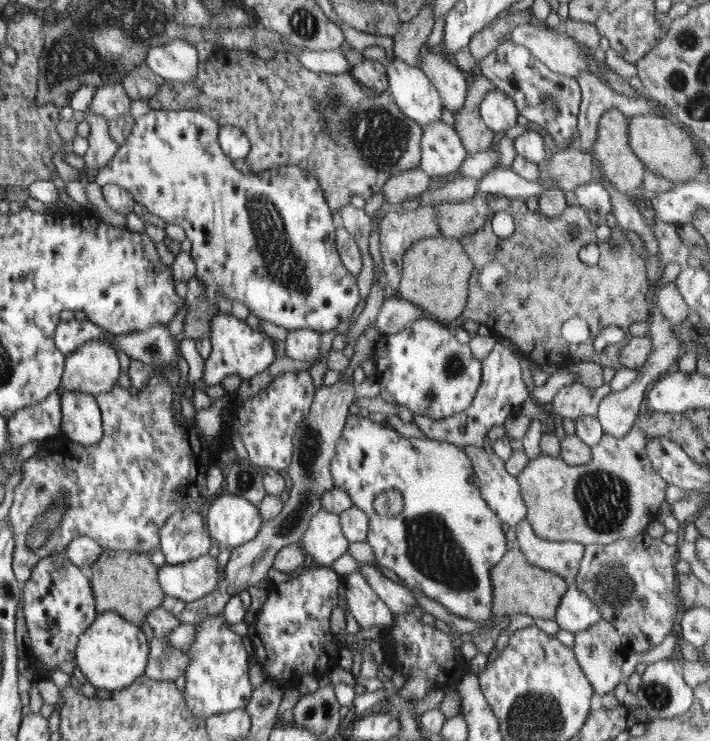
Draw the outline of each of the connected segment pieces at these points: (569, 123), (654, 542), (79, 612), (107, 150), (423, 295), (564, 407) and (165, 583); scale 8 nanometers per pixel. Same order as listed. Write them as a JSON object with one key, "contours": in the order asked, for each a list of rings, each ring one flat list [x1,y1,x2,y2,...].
{"contours":[[[512,40,504,41,478,63,482,76,486,76,496,89,515,99,519,114,539,130,550,134,560,147,559,151,568,148,566,144,577,136,579,106,582,104,582,87,578,79,552,71,527,47]],[[646,530,629,539,586,547,586,554,574,583,584,594,590,595,592,602,602,610,602,617,616,627,628,645,629,652,646,653,651,647,660,644,674,630,674,617,683,611,678,594,674,591,677,578,675,565,679,559,677,547,678,545,666,544,663,539,650,537]],[[65,551,49,554,38,562,32,570,30,580,24,582,23,585,22,610,32,652,28,659,34,666,35,677,49,677,52,671,60,670,64,662,72,662,72,659,76,658,76,647,80,635,94,622,98,613,95,591,87,571,76,566,67,557]],[[93,112,87,113,85,120,90,125,88,150,83,155,87,168,84,171,102,168,118,152,118,143,112,140,108,133,108,118]],[[438,235,417,241,402,259,403,274,398,296,422,308,437,321,454,320,466,306,466,282,475,270,475,262,458,239]],[[574,382,556,392,548,406,549,415,553,420,566,417,574,421,581,416,596,417,600,400,610,392,608,383,591,389]],[[206,554,180,564,159,566,159,582,165,593,191,603,216,593,218,583,225,577,217,559]]]}

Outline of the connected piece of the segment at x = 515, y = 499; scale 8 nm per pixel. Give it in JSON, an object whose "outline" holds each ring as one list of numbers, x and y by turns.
{"outline":[[470,445,464,449,475,467,488,506,499,515,502,522,515,528,515,524,527,516,527,506,521,497,517,477,506,472,505,461,495,452,486,452,483,447]]}

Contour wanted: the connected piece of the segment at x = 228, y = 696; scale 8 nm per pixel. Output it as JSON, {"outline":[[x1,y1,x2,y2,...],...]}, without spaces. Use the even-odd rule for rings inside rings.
{"outline":[[222,614,202,617,195,623,193,643,187,650,190,664,184,674,186,686,183,692,191,713,205,721,216,713,245,709,257,688,252,686,254,650,249,644,244,644,244,638,236,634,228,623]]}

